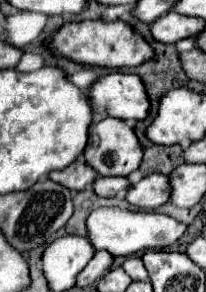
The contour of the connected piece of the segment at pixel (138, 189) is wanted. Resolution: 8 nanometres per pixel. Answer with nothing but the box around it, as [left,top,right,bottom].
[127,174,171,210]

